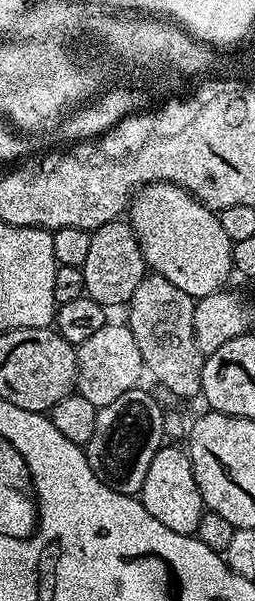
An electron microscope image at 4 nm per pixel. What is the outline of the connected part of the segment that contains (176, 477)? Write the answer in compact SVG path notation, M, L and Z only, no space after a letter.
M164 445L159 448L149 465L149 473L145 473L145 485L139 490L138 498L147 512L165 525L165 529L173 529L173 533L182 535L195 535L205 510L203 498L193 477L190 454L177 446Z

